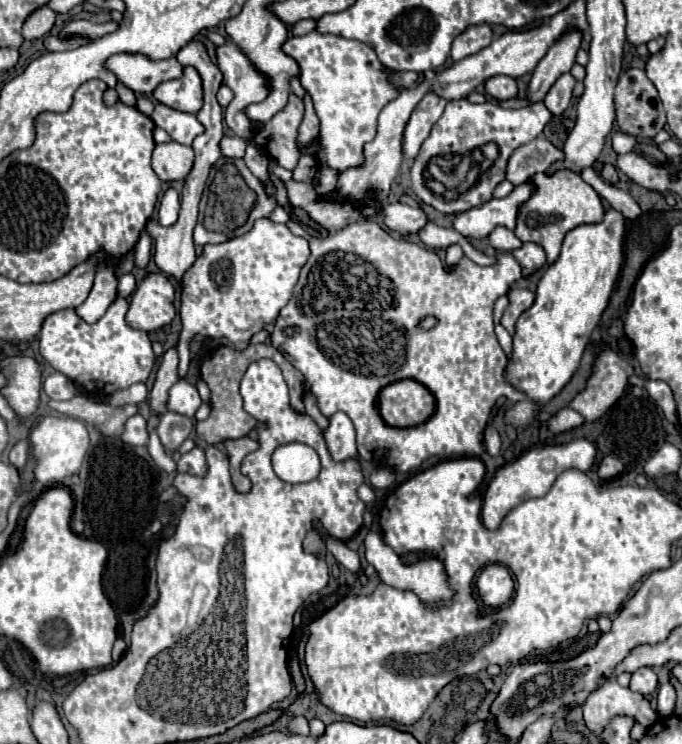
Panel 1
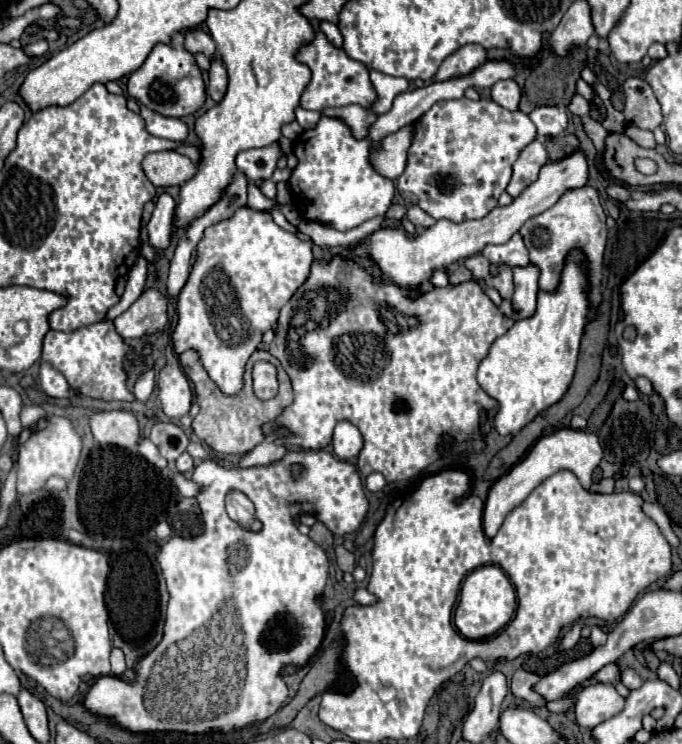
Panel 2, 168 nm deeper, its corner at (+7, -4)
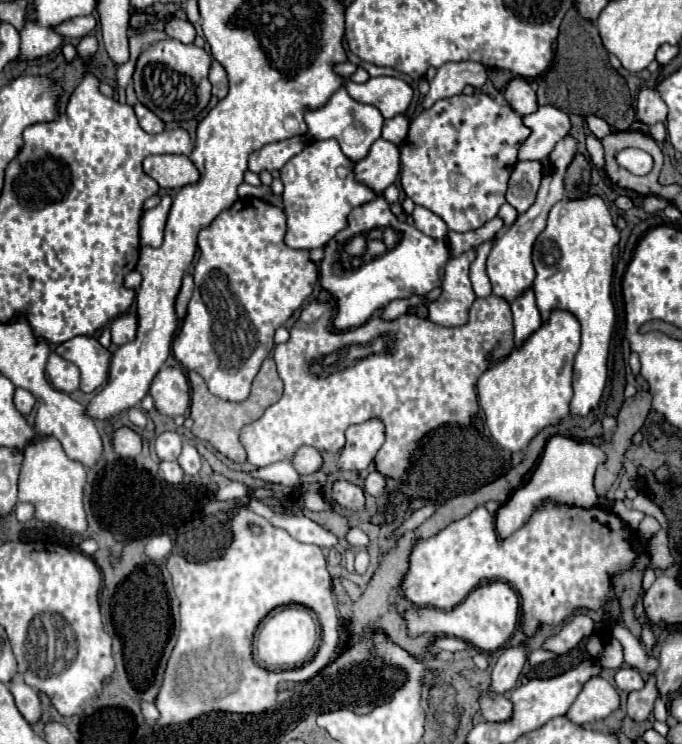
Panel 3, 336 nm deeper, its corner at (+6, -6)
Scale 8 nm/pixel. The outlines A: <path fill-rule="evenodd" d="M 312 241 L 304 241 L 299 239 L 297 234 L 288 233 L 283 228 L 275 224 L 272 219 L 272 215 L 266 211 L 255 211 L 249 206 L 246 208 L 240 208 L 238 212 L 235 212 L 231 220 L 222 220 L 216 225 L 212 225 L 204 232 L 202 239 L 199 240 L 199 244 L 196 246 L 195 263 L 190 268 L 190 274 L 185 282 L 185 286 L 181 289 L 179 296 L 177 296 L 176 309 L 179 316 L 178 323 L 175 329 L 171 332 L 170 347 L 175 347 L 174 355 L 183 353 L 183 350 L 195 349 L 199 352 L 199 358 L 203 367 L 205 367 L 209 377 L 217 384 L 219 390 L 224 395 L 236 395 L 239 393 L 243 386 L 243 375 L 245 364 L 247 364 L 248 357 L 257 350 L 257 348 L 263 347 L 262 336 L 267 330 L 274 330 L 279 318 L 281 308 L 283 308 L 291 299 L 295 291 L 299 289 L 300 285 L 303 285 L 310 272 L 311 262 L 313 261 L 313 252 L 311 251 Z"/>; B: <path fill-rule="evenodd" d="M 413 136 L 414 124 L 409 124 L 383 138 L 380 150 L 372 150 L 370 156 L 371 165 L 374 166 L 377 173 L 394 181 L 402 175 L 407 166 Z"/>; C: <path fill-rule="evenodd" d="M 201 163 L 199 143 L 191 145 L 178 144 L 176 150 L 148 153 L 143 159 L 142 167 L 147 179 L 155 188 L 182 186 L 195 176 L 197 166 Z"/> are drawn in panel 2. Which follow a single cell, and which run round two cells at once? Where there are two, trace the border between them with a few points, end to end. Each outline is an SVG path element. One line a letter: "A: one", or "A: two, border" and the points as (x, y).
A: one
B: one
C: two, border (175, 150), (184, 154), (196, 166)

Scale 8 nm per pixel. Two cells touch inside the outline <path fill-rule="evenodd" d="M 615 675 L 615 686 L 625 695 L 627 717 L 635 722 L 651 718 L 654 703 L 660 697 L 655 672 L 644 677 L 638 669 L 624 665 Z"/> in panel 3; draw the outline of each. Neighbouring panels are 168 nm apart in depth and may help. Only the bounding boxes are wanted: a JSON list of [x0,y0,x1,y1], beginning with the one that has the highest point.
[[615,665,646,695],[625,672,660,722]]

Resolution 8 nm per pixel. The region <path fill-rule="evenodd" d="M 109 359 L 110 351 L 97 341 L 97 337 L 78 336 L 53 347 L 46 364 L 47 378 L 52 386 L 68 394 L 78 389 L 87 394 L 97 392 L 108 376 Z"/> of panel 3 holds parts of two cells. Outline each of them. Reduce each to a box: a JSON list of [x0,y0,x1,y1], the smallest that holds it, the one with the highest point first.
[[53,336,111,392],[46,350,80,394]]

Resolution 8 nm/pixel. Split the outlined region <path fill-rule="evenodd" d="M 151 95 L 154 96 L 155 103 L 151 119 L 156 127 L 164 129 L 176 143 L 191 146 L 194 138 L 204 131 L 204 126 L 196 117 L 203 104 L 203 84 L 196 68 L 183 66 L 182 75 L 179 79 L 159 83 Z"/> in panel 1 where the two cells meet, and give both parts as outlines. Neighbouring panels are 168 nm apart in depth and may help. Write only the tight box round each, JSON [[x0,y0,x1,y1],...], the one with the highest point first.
[[151,66,203,114],[152,102,204,146]]

